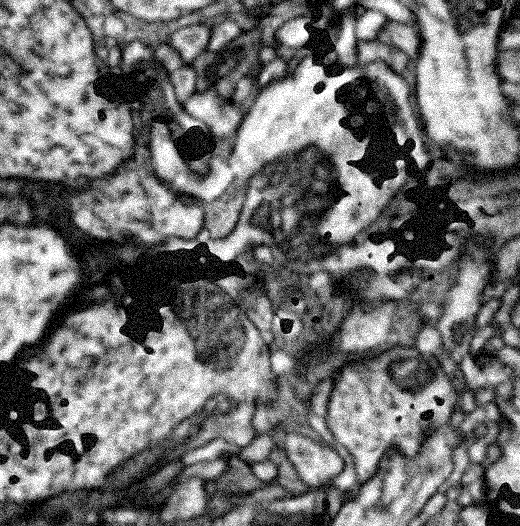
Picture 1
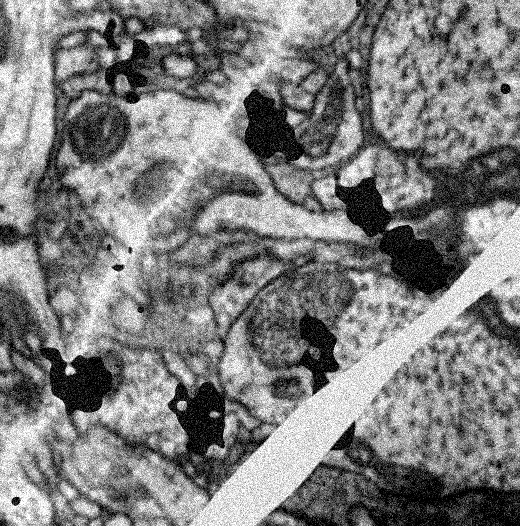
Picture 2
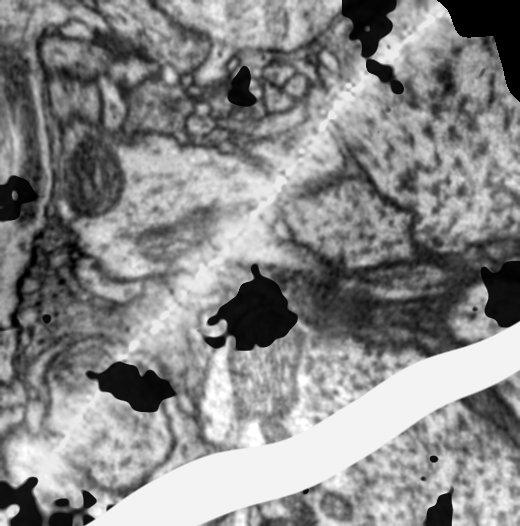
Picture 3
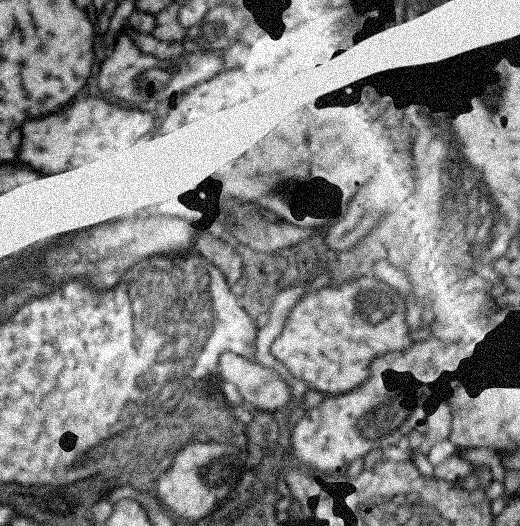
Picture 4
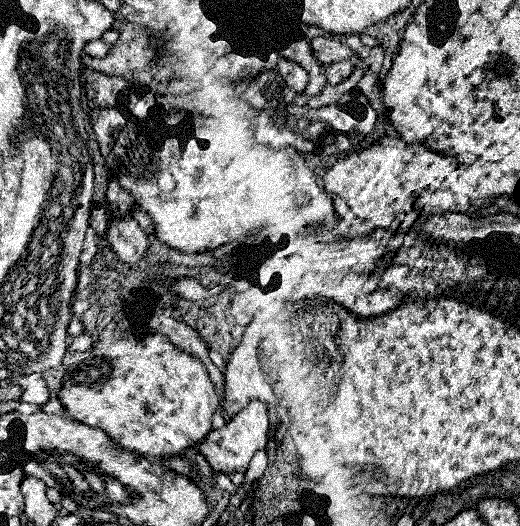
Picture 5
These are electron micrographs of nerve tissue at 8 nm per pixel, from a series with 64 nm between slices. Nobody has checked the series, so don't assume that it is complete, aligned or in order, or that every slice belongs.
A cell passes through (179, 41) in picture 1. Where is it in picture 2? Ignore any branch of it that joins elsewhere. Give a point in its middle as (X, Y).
(290, 71)

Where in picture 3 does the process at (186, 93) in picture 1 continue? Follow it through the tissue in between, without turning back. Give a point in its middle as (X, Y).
(275, 101)

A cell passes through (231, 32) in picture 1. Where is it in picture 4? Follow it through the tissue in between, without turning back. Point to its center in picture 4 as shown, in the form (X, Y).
(191, 14)

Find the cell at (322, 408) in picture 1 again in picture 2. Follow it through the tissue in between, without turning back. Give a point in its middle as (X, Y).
(174, 363)

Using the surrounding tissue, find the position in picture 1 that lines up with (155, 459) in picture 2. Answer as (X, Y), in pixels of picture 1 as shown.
(387, 459)

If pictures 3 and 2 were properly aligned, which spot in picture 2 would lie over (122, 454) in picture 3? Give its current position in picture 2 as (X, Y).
(161, 419)

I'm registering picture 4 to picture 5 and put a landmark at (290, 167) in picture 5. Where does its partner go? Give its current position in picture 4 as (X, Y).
(192, 95)

